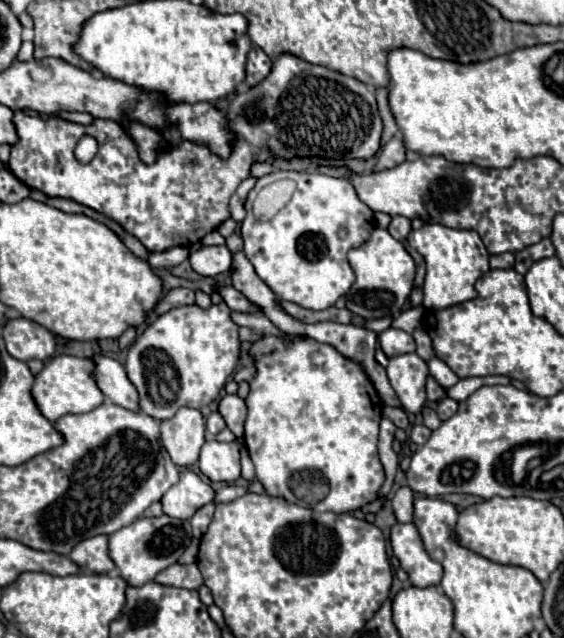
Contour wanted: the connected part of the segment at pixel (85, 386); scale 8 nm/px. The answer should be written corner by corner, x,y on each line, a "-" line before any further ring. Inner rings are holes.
54,356
48,360
44,370
34,376
32,384
32,398
42,412
44,418
50,422
58,420
64,414
82,414
94,410
102,404
104,396
92,380
92,362
88,358
74,358
74,356

